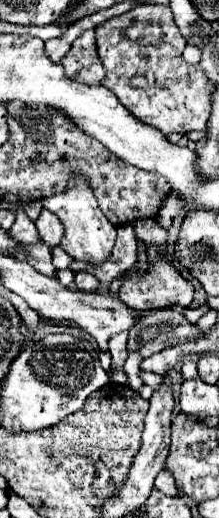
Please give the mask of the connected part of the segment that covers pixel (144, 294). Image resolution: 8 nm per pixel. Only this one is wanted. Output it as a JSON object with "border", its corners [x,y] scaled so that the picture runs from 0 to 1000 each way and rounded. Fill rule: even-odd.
{"border":[[[717,500],[708,515],[680,515],[662,531],[626,527],[626,515],[589,519],[598,535],[553,550],[543,573],[607,597],[689,593],[863,593],[881,581],[881,554],[854,546],[763,504]]]}

